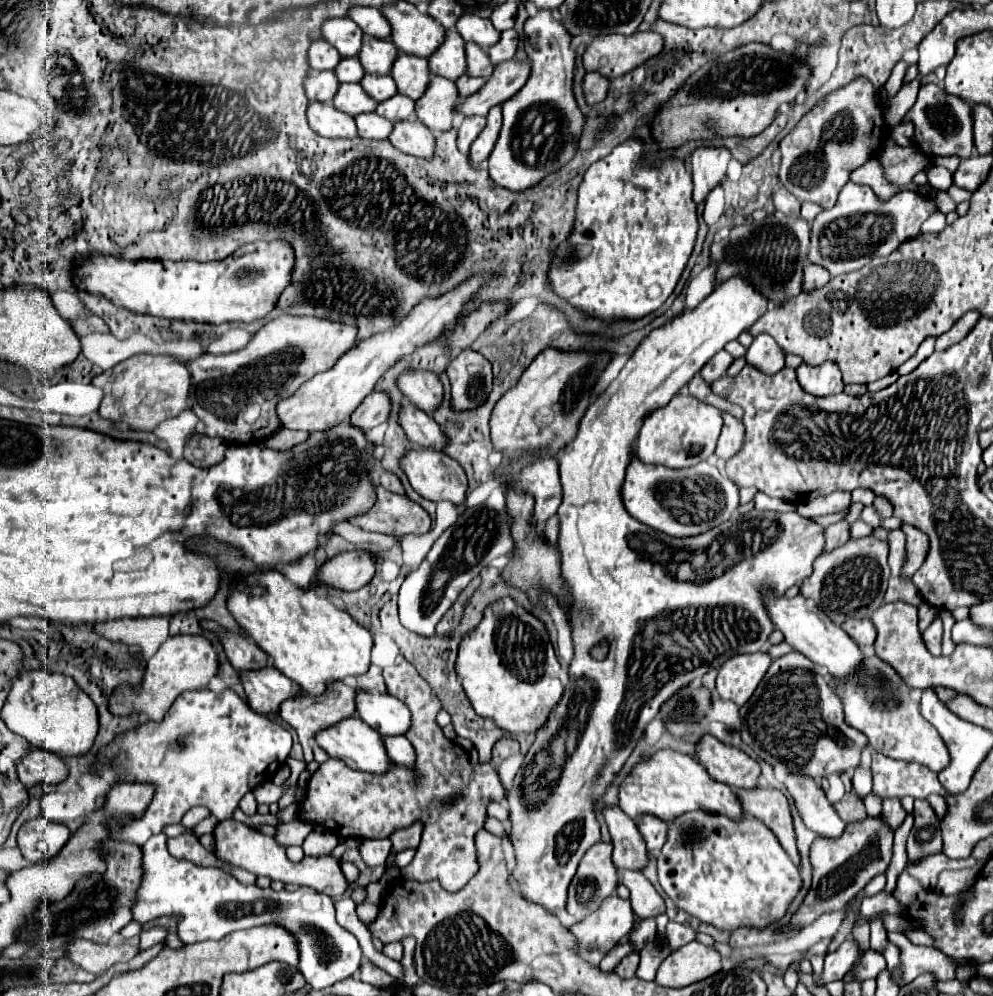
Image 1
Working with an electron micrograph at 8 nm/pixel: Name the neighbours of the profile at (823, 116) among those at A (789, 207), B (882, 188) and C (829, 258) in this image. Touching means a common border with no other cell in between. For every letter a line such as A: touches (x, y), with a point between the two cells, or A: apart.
A: touches (791, 193)
B: touches (859, 166)
C: touches (837, 197)

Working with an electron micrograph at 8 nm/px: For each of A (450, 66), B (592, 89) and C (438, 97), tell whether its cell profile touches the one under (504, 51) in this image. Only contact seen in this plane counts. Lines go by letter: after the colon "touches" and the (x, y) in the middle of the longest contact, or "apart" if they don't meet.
A: apart
B: apart
C: apart

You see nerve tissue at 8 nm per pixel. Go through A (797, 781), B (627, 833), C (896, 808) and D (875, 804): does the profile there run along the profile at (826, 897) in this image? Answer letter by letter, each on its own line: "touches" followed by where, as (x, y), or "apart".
A: touches (837, 836)
B: apart
C: touches (886, 823)
D: touches (873, 816)

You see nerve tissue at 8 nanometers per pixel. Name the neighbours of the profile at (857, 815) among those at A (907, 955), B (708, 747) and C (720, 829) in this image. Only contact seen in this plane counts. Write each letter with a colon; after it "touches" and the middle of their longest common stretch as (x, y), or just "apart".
A: apart
B: apart
C: apart

